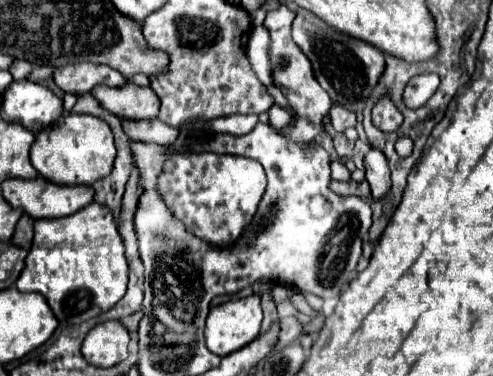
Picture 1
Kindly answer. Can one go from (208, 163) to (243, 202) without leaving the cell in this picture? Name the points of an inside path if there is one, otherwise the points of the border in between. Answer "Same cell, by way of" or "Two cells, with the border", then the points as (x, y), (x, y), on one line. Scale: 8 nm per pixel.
Same cell, by way of (222, 180), (246, 199)

